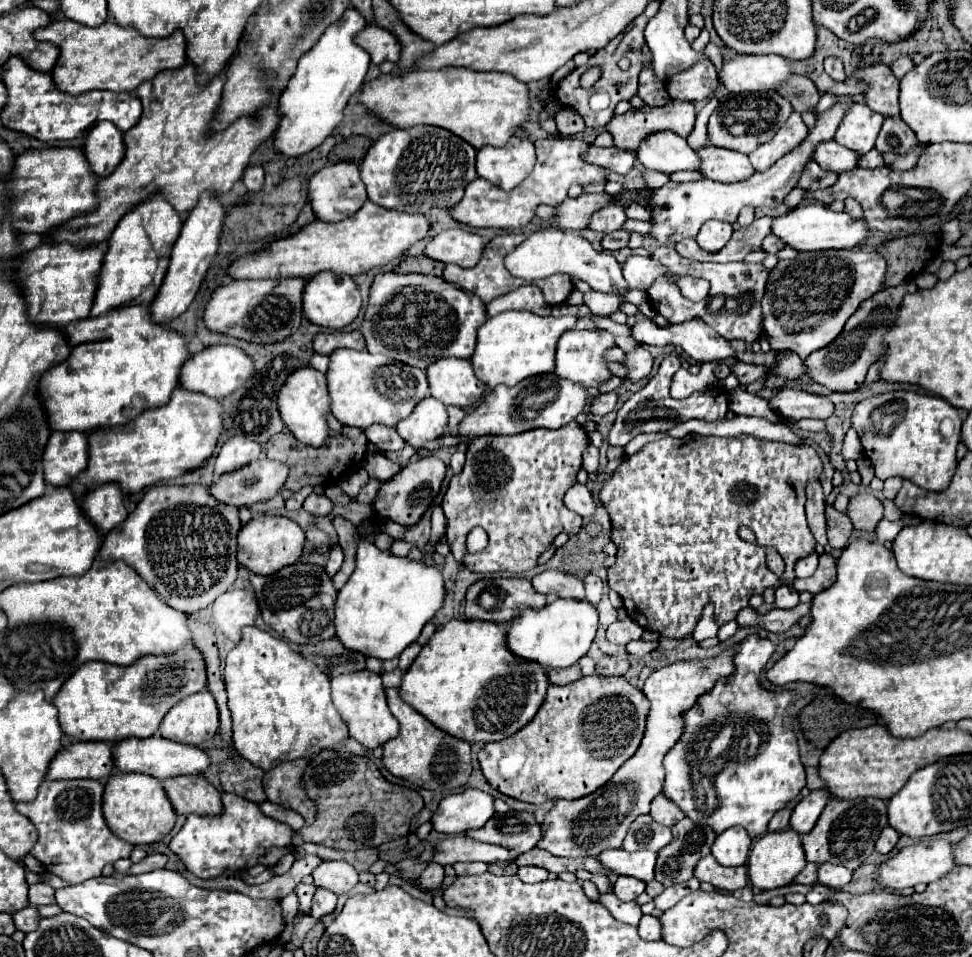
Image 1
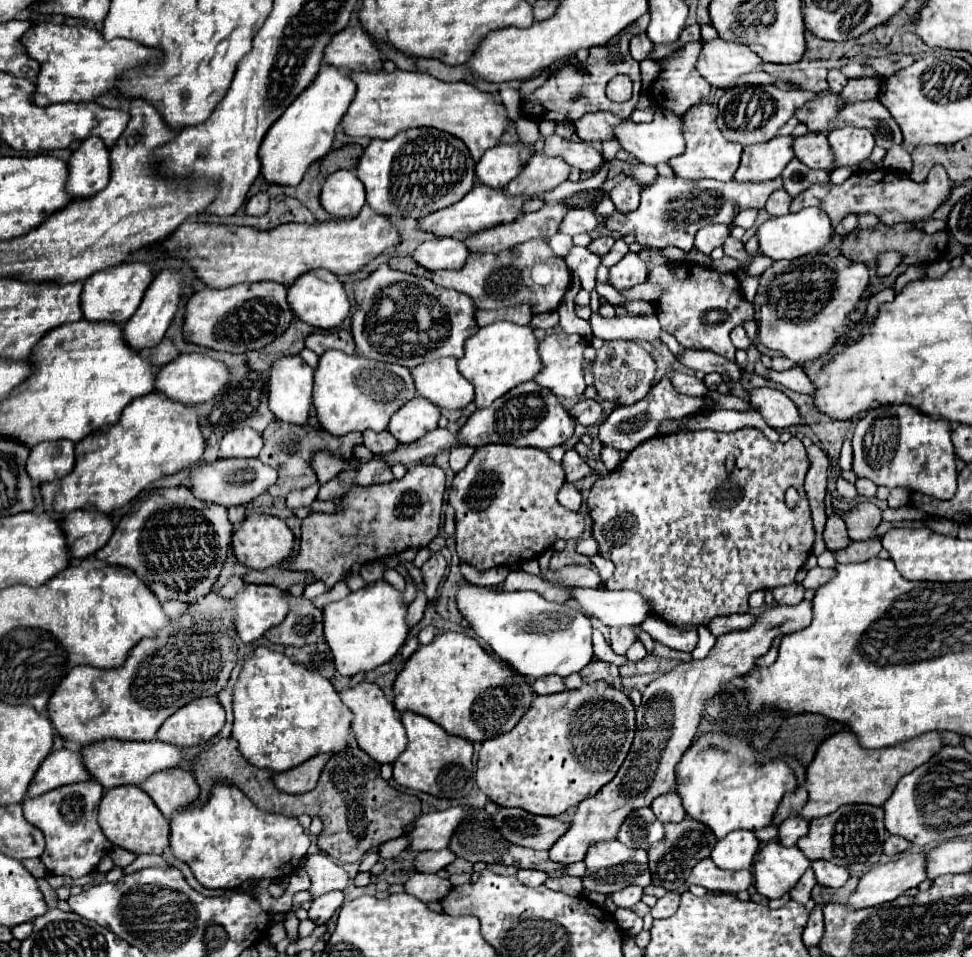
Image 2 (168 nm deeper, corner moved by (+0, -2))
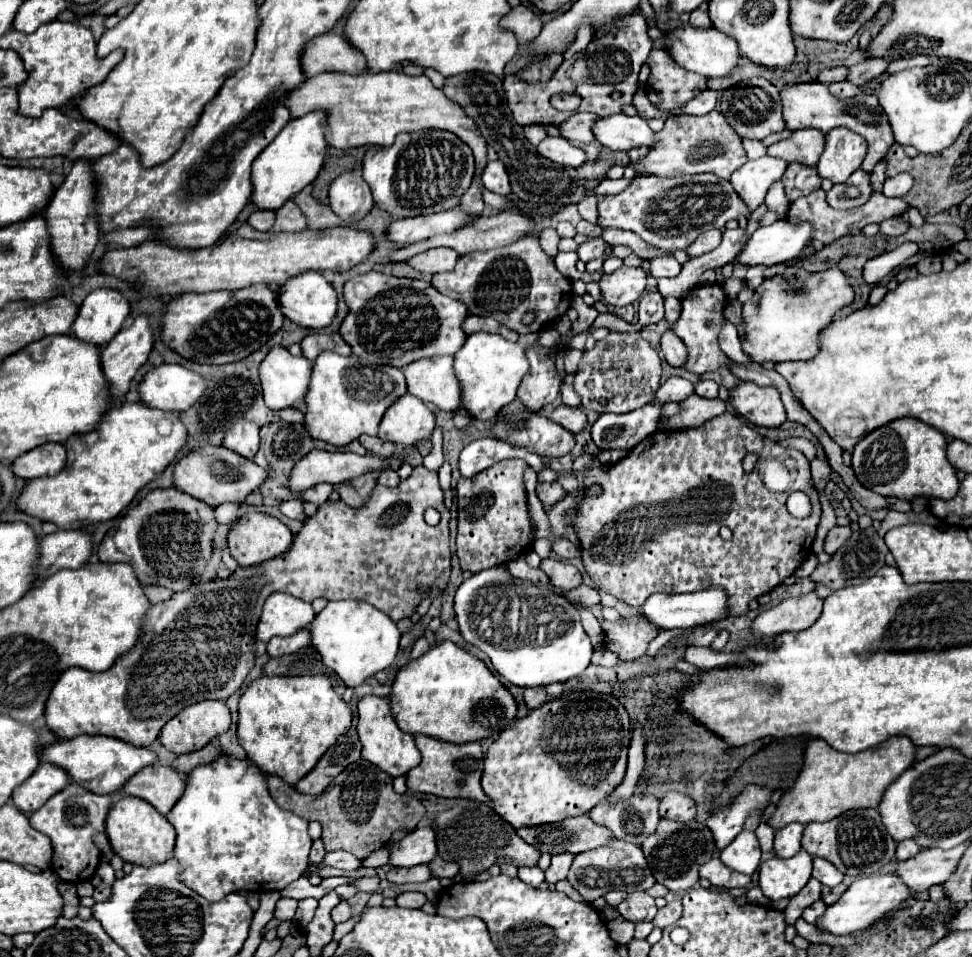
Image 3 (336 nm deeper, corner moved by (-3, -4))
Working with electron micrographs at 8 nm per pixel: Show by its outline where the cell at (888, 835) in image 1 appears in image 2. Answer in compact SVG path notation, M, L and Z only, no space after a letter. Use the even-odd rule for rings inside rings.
M889 836L889 838L885 840L885 844L883 844L883 854L895 856L895 854L907 850L909 846L911 846L911 844L909 844L905 838L901 838L901 836Z

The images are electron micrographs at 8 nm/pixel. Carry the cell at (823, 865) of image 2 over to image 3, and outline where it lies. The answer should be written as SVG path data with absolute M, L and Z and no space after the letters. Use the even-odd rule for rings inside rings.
M814 858L814 872L812 876L816 880L820 880L824 886L838 886L844 878L844 874L840 870L836 870L836 866L832 866L832 862L824 860L824 858Z

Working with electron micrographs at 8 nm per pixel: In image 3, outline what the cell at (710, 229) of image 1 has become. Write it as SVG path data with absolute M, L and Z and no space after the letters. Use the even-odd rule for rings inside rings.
M708 230L704 234L700 234L700 238L696 238L688 248L686 248L686 254L688 256L702 256L714 248L720 246L720 240L722 240L722 232L720 230Z

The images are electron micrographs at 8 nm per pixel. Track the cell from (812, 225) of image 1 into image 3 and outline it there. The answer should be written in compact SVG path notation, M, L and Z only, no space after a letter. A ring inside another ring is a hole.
M778 220L770 226L758 228L742 252L736 256L738 264L744 266L774 266L796 258L810 242L812 224L792 224L788 220Z

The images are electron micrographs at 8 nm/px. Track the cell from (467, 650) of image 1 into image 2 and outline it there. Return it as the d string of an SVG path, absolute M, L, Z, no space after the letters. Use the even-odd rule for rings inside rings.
M453 630L437 634L427 646L419 646L405 662L393 690L393 704L399 712L417 712L449 734L471 742L485 742L513 730L537 696L525 676L485 652L475 638Z

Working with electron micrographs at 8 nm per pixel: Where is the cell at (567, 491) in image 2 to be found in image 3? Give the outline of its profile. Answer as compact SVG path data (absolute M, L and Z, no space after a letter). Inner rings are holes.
M558 482L538 484L538 486L536 486L536 494L538 494L538 498L540 498L542 504L556 504L558 500L562 500L562 498L566 496L564 488L562 488Z

